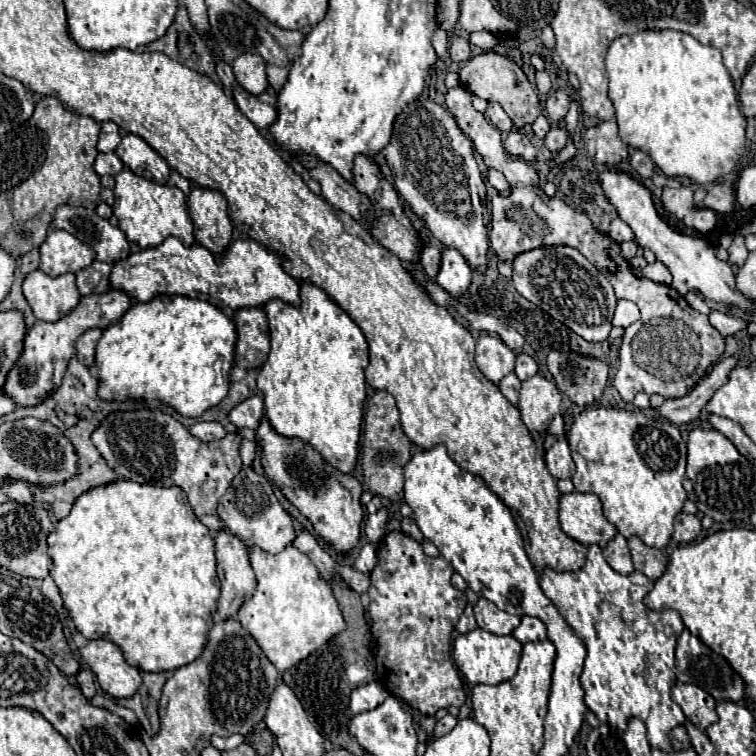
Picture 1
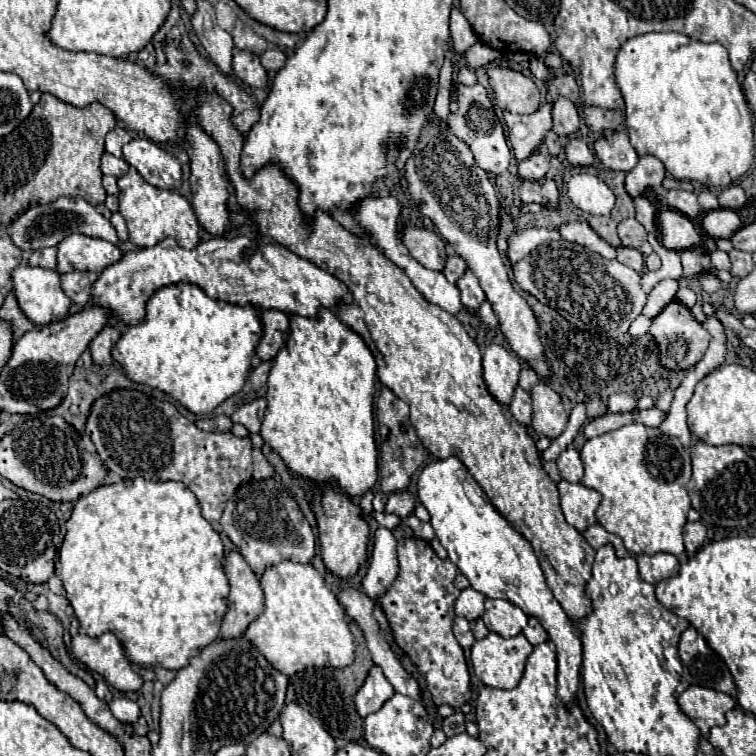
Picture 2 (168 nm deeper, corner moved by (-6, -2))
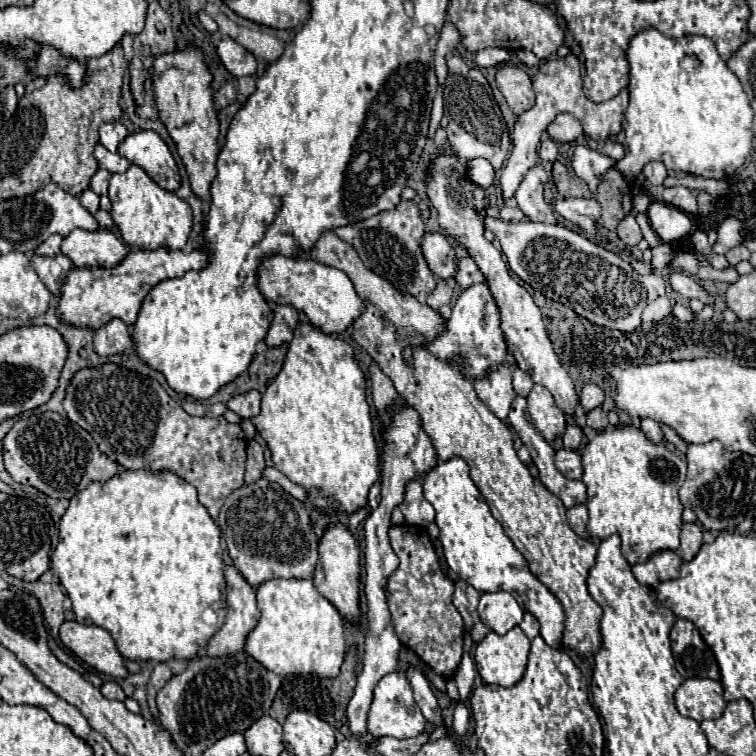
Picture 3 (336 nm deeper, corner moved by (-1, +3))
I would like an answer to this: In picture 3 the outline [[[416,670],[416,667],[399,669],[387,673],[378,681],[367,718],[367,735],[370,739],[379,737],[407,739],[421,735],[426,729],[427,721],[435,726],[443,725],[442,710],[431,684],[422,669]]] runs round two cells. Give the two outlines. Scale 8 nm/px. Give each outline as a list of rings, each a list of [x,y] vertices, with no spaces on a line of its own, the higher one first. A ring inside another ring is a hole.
[[[416,667],[405,669],[409,684],[412,686],[414,692],[415,701],[420,706],[420,710],[422,710],[426,721],[430,721],[435,726],[442,726],[444,723],[442,710],[431,689],[431,684],[423,674],[422,669],[419,668],[419,671],[416,670]]]
[[[399,669],[387,673],[378,681],[374,689],[373,701],[367,718],[367,735],[370,739],[379,737],[395,737],[407,739],[421,735],[426,729],[427,721],[415,701],[412,686],[409,684],[405,670]]]

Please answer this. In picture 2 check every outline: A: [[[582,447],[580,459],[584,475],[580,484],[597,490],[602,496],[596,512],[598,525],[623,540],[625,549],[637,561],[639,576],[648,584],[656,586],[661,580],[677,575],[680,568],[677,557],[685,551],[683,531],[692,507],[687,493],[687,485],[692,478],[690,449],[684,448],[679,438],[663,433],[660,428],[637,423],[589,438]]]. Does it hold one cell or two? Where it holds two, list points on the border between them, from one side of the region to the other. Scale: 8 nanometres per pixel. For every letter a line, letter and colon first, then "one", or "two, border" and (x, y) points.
A: two, border (633, 556), (639, 552), (651, 554), (664, 551), (672, 553), (676, 557)

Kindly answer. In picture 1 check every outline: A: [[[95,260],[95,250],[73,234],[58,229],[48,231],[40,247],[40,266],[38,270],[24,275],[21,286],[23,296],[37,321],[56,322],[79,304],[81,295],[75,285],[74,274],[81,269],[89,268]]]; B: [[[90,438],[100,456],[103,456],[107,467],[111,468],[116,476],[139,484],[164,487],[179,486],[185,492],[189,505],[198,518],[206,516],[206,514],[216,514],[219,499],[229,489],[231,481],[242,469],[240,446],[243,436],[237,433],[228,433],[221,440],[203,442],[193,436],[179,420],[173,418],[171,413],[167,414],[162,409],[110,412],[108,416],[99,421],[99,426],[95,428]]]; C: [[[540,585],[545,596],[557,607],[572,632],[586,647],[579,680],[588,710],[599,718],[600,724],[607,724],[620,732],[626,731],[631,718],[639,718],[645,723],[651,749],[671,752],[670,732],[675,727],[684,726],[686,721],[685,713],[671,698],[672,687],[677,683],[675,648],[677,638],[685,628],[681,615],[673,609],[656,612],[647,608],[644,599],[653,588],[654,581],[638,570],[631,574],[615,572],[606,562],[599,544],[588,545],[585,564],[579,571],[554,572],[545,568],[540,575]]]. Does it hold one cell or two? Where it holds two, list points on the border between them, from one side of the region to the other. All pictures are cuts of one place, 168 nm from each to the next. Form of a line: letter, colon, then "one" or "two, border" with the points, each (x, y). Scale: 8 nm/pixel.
A: two, border (38, 270), (42, 269), (52, 276), (66, 272), (70, 272), (73, 275)
B: one
C: one

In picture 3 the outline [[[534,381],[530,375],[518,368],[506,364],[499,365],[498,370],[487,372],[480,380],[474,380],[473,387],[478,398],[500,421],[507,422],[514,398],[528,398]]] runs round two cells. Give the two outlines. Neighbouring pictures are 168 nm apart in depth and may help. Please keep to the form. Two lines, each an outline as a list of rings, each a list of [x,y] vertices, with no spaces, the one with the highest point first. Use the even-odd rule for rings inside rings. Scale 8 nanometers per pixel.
[[[499,365],[498,370],[487,372],[480,380],[474,380],[478,398],[500,421],[507,422],[512,402],[516,396],[513,389],[513,367]]]
[[[518,366],[513,367],[513,389],[516,392],[516,396],[528,398],[534,384],[534,381],[526,371],[518,368]]]

